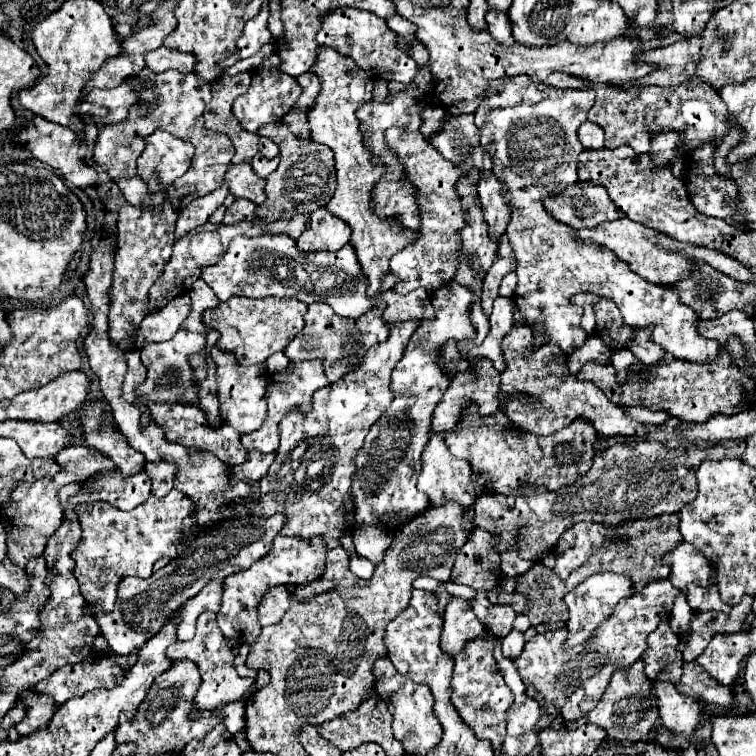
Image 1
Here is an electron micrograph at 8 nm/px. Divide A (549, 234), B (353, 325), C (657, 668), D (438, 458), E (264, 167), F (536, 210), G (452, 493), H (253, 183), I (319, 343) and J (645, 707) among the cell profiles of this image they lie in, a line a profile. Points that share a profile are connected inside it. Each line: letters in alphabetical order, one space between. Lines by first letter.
A F
B I
C
D G
E
H
J

